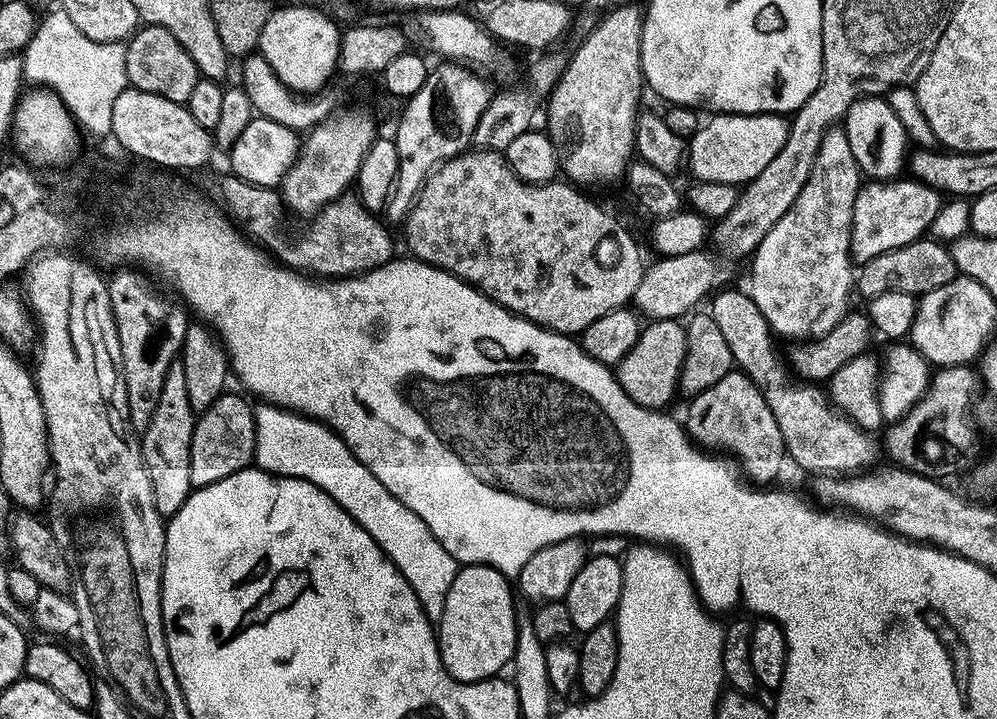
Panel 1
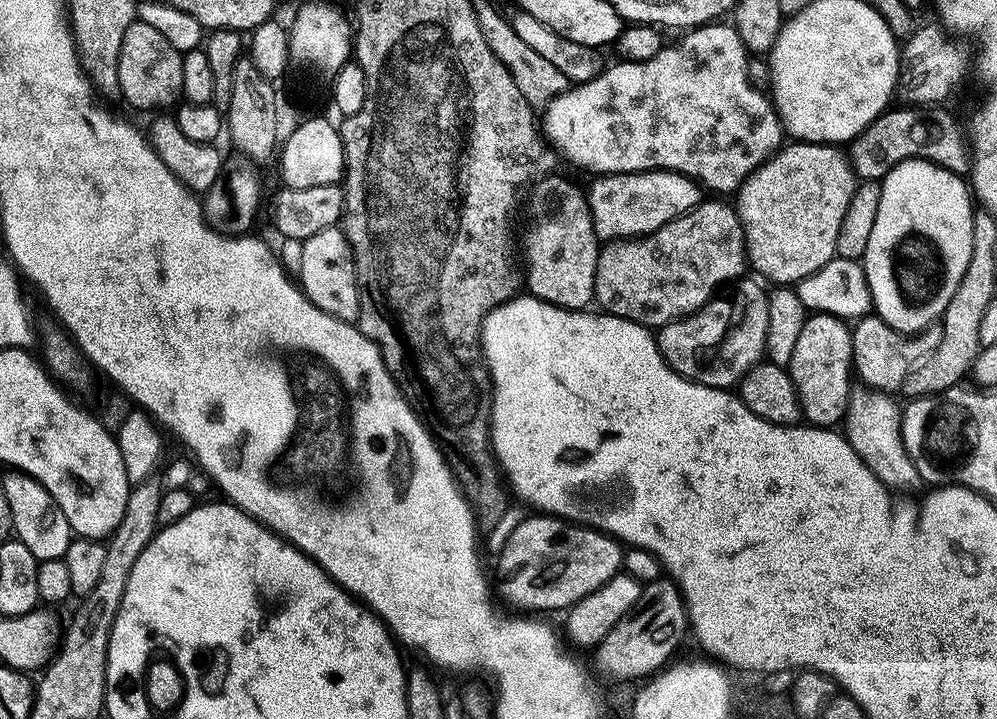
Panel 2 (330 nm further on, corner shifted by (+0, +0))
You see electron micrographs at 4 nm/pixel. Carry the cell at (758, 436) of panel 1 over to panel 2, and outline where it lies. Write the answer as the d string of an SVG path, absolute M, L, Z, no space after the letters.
M809 315L806 326L802 326L802 334L798 338L798 346L794 349L790 371L794 386L798 390L800 411L803 419L809 425L818 428L835 429L837 426L843 425L850 406L850 398L854 391L852 328L845 321L839 320L837 316Z

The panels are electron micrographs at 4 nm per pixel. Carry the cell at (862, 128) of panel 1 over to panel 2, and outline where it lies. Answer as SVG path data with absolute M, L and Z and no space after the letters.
M928 160L902 162L882 181L879 188L880 201L876 204L876 221L873 222L872 229L868 232L868 245L865 246L864 257L862 257L866 282L870 286L872 295L872 307L875 315L885 320L895 332L900 332L904 336L918 336L922 332L935 329L943 321L948 309L952 307L954 294L958 294L958 290L962 286L962 278L966 278L966 270L970 270L970 258L974 258L974 226L977 213L977 209L972 208L974 193L965 177L957 176L956 173L940 168Z

